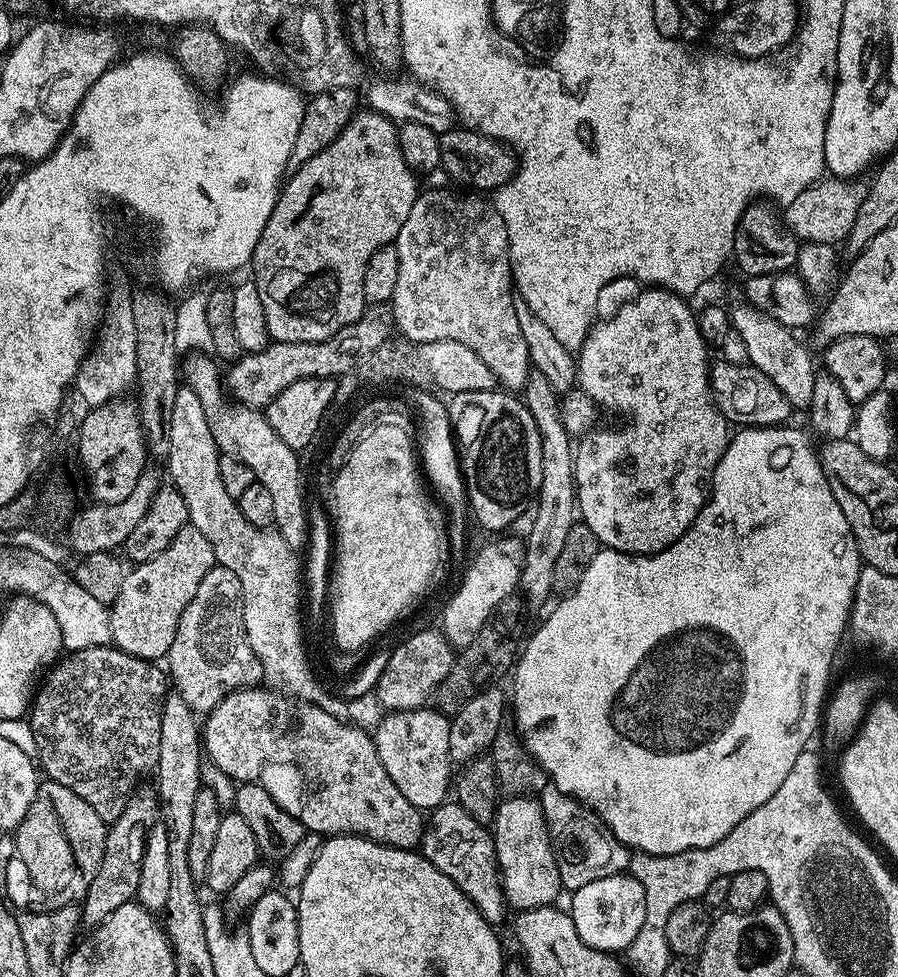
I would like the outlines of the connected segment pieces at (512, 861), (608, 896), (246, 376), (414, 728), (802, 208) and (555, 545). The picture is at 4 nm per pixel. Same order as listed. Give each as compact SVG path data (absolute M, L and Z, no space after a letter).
M508 796L496 805L496 815L490 821L496 867L504 899L516 910L547 908L562 892L560 867L552 853L552 840L539 799L531 796Z
M631 874L600 878L587 883L582 889L571 893L570 899L574 930L578 930L578 938L582 938L586 946L599 952L620 954L632 945L634 938L638 938L638 930L642 930L645 918L646 896L642 884Z
M369 305L359 319L348 326L342 327L337 334L322 342L284 342L282 344L272 342L269 343L267 348L241 355L240 359L231 361L229 368L232 369L226 372L227 391L233 401L244 404L247 408L267 409L269 402L274 398L278 398L278 394L282 394L282 390L286 390L286 386L294 386L294 382L302 382L306 378L330 377L335 379L351 373L362 358L366 358L368 354L376 350L378 346L393 335L394 329L395 320L391 305Z
M418 708L404 712L388 712L383 717L388 722L388 766L386 774L402 790L402 798L406 798L421 810L433 810L445 803L452 784L452 763L449 758L449 719L434 708Z
M821 178L815 184L810 185L798 198L783 205L782 223L797 241L810 243L826 243L833 246L847 241L848 234L854 226L854 218L858 218L858 212L864 201L866 193L865 185L856 178Z
M529 371L528 380L522 389L522 399L526 410L534 418L534 426L538 426L538 434L542 442L542 486L534 501L534 527L527 539L523 541L524 567L520 570L519 591L532 604L540 604L547 596L553 595L554 566L557 565L558 554L565 545L566 534L572 524L577 523L576 479L574 478L574 440L569 436L566 426L562 426L560 418L560 401L558 390L550 386L550 382L540 372Z

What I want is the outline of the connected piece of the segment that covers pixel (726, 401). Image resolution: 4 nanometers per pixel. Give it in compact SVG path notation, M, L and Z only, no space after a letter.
M717 359L710 368L710 383L716 409L728 419L729 425L761 428L784 426L794 415L794 409L786 394L782 394L782 390L778 390L778 386L774 386L774 382L770 382L770 378L762 374L762 370L749 363L731 364L724 359Z

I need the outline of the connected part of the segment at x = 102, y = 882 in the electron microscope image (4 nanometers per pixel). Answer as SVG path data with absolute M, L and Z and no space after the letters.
M151 787L143 788L126 802L120 817L111 821L98 874L94 874L94 882L90 882L90 890L86 890L82 901L82 920L85 925L95 926L106 922L106 918L110 918L118 906L126 906L136 900L146 834L150 826L158 823L158 797Z

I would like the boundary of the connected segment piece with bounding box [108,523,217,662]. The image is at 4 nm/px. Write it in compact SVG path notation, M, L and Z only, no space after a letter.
M190 523L185 524L182 530L178 530L178 534L174 534L170 546L166 546L166 550L158 554L158 558L150 558L150 562L142 562L125 571L121 589L110 605L108 613L112 644L126 654L137 656L142 660L163 661L174 642L174 634L178 630L182 610L190 606L190 598L198 594L198 586L202 586L202 578L206 578L206 574L214 567L217 567L214 546L210 546L206 534L202 534L202 530L198 530Z

